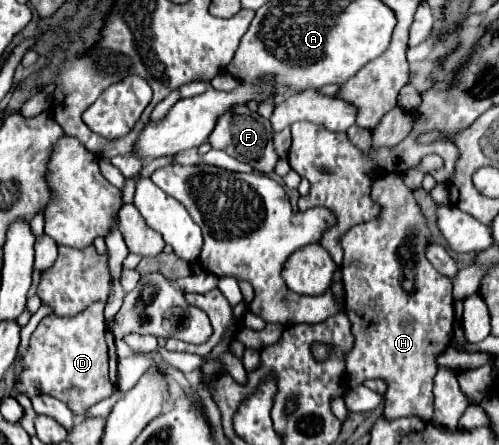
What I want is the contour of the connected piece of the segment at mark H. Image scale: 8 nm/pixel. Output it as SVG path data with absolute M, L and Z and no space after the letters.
M384 175L384 177L378 177L372 185L372 199L376 203L382 205L382 213L378 219L372 219L368 223L360 223L360 225L354 225L350 227L342 237L340 237L340 245L344 249L344 263L342 263L342 285L344 285L344 311L348 315L348 319L352 321L352 333L356 337L354 341L354 347L352 347L352 353L348 353L348 361L346 361L346 373L348 373L348 379L352 385L360 385L362 381L366 379L382 379L388 389L386 389L386 417L388 419L396 419L396 417L402 417L402 415L418 415L418 417L424 417L426 421L432 419L432 413L434 413L434 393L432 393L432 387L434 387L434 375L436 375L436 369L438 369L438 355L446 351L446 347L450 345L452 341L452 325L454 325L454 299L452 299L452 281L438 273L434 269L434 265L426 259L424 255L424 249L428 245L428 227L426 227L426 219L424 215L420 213L420 207L416 205L414 197L412 197L412 191L402 183L402 177L400 175Z

